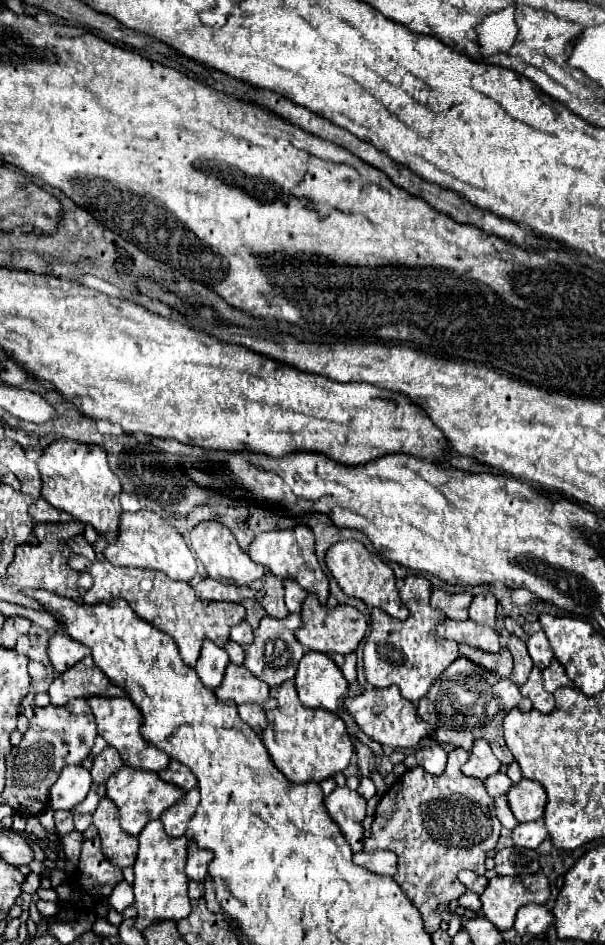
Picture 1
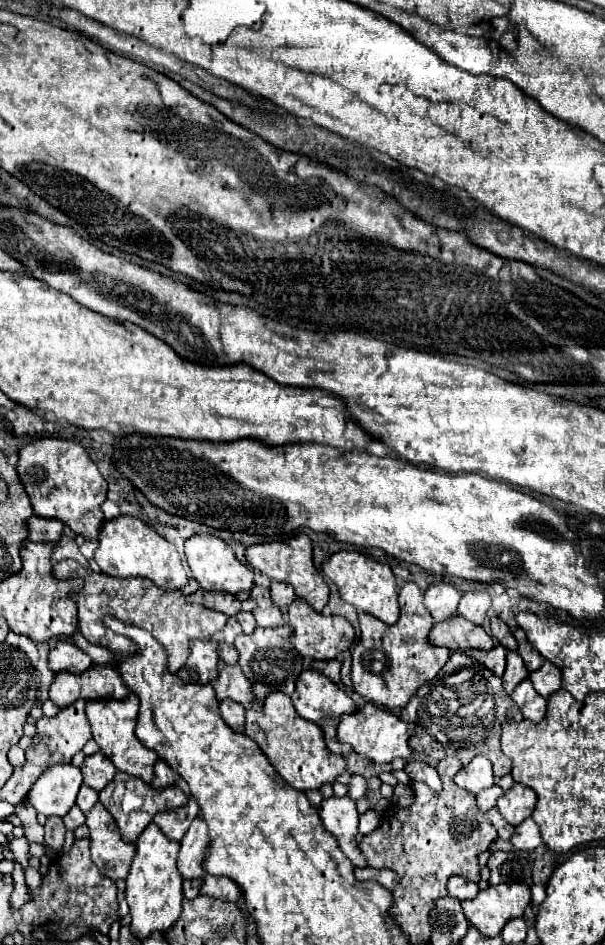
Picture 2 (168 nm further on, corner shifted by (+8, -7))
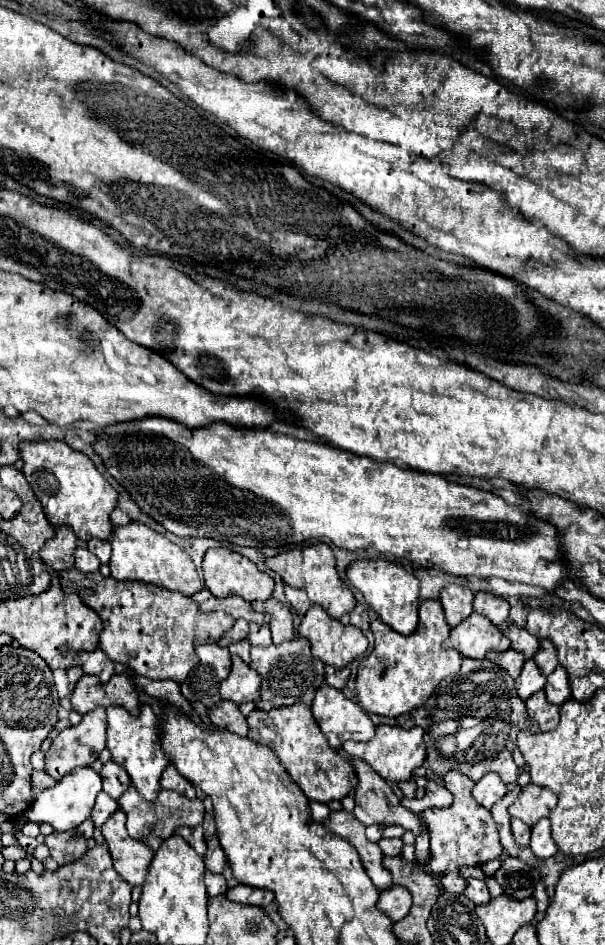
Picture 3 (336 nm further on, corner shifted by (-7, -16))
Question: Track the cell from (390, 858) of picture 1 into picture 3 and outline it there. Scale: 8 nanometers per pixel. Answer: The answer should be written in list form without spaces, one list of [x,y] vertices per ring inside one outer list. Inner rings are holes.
[[[392,886],[388,890],[380,892],[380,900],[378,900],[378,908],[392,918],[392,922],[402,920],[412,906],[412,894],[408,894],[406,888],[400,886]]]

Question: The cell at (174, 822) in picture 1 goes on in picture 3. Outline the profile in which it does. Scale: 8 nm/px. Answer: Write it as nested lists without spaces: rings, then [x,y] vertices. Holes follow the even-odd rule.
[[[202,826],[176,828],[176,834],[180,834],[200,856],[204,856],[204,852],[206,852],[206,840],[204,840],[204,830],[202,830]]]

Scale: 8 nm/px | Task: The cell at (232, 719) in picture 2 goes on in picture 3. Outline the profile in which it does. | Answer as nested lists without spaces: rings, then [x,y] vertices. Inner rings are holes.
[[[220,700],[212,708],[208,708],[208,718],[210,718],[212,724],[216,724],[216,728],[224,728],[224,730],[234,732],[238,736],[248,734],[246,718],[240,712],[238,704],[232,702],[232,700]]]

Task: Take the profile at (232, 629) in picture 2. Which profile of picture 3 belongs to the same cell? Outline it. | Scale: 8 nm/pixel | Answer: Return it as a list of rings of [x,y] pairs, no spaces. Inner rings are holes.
[[[236,620],[236,624],[234,624],[234,628],[230,630],[230,632],[226,632],[222,638],[220,638],[220,646],[230,646],[230,644],[234,644],[234,642],[240,642],[240,640],[244,640],[244,638],[248,638],[248,622],[246,620]]]

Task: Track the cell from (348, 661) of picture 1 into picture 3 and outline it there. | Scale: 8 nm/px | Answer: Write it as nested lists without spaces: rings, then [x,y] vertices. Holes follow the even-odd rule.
[[[326,666],[326,682],[334,688],[344,688],[346,682],[350,678],[350,668],[334,668],[334,666]]]

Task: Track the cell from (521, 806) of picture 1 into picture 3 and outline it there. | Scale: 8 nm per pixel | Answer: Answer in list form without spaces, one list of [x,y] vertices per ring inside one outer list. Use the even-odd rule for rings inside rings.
[[[528,784],[520,792],[518,800],[510,806],[510,816],[522,820],[524,824],[528,824],[532,828],[538,820],[546,818],[556,804],[558,804],[558,798],[554,792]]]

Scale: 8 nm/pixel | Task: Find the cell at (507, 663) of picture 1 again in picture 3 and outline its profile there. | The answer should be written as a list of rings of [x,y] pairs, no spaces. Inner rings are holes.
[[[506,650],[506,652],[488,652],[486,656],[490,662],[498,664],[500,668],[504,668],[512,678],[518,678],[518,674],[522,672],[522,664],[524,664],[524,656],[516,650]]]

